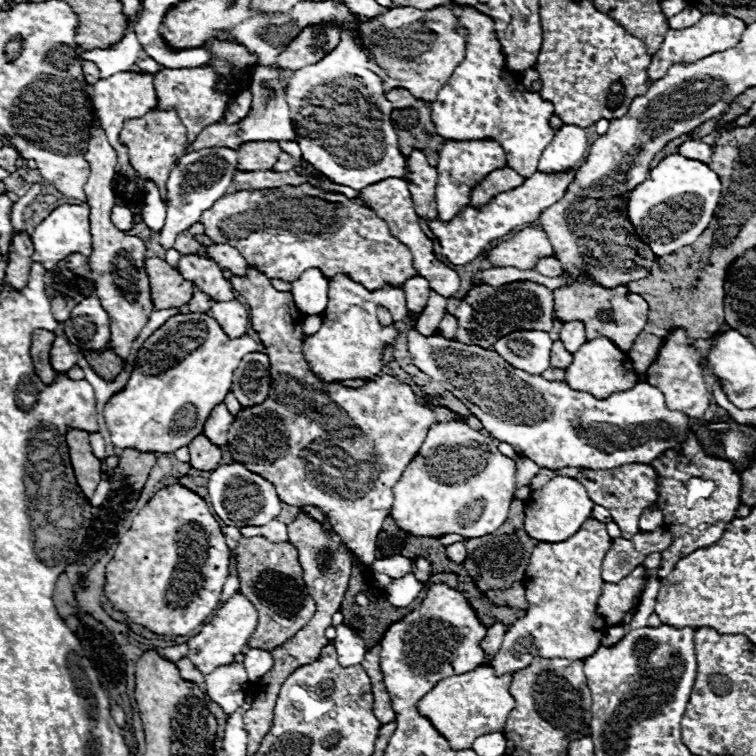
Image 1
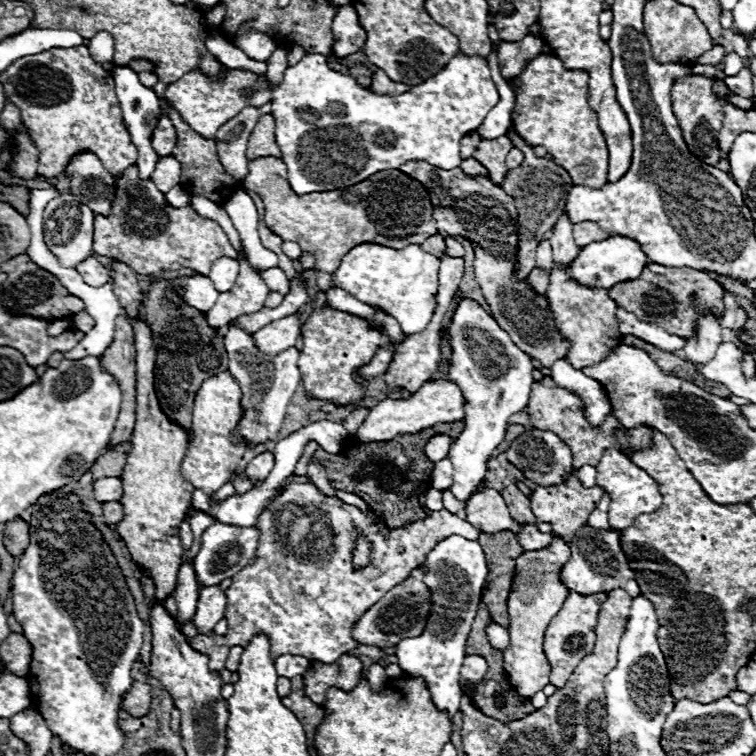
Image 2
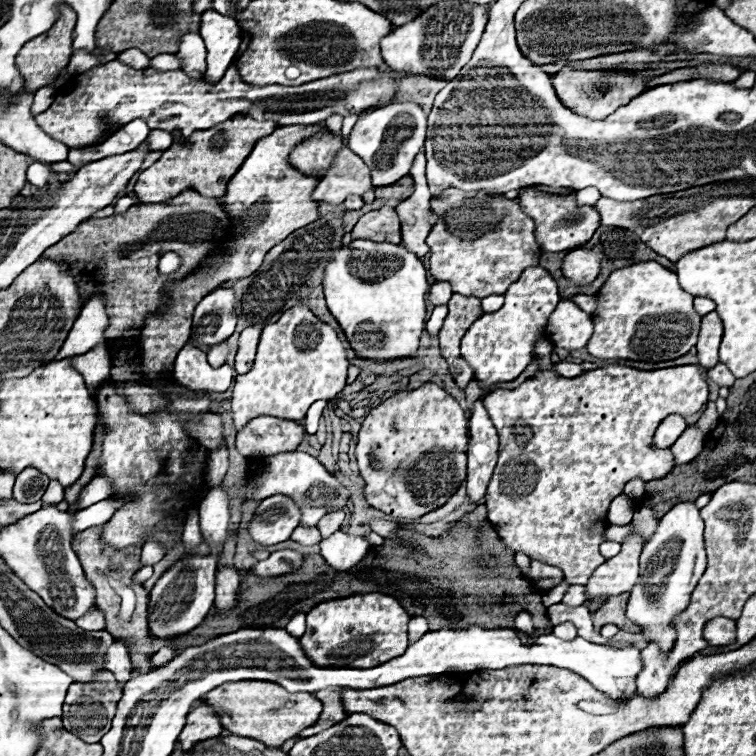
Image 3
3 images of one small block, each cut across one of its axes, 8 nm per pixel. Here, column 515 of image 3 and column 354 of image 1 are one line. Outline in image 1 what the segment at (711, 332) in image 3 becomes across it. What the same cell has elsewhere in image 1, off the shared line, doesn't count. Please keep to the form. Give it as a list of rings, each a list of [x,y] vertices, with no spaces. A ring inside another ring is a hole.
[[[250,266],[248,270],[248,276],[246,278],[240,278],[240,276],[232,276],[230,278],[232,282],[232,288],[242,296],[242,300],[246,302],[248,306],[248,312],[250,312],[250,324],[252,328],[258,332],[264,348],[266,348],[266,354],[270,358],[270,374],[272,374],[272,388],[270,388],[270,396],[264,400],[264,404],[260,406],[254,406],[254,408],[246,408],[246,410],[240,410],[240,414],[234,418],[232,426],[230,426],[230,444],[228,444],[228,450],[230,450],[230,456],[236,460],[236,462],[242,462],[250,472],[256,472],[260,474],[262,478],[266,478],[268,482],[274,484],[276,488],[276,494],[282,502],[290,504],[290,506],[318,506],[320,510],[324,510],[328,514],[328,522],[334,526],[334,530],[338,532],[338,536],[342,536],[342,540],[348,544],[348,548],[354,552],[354,554],[360,554],[360,560],[364,564],[372,564],[374,562],[374,552],[376,552],[376,538],[382,530],[382,524],[386,520],[386,516],[390,514],[390,508],[392,508],[392,488],[394,484],[400,480],[402,472],[406,470],[406,466],[410,464],[410,460],[414,458],[414,454],[418,452],[418,448],[422,446],[424,438],[426,438],[426,432],[430,428],[430,424],[434,424],[436,420],[442,420],[442,418],[460,418],[458,414],[450,412],[448,408],[442,408],[442,406],[436,406],[434,410],[426,408],[424,404],[416,404],[414,400],[414,392],[410,390],[408,384],[402,384],[398,382],[394,376],[382,376],[378,378],[376,382],[366,382],[362,388],[346,388],[346,386],[340,386],[340,384],[326,384],[322,382],[318,376],[314,376],[308,368],[308,362],[304,360],[304,354],[302,354],[302,326],[304,326],[304,312],[300,312],[292,300],[292,294],[290,292],[278,292],[272,284],[270,284],[270,278],[266,278],[264,274],[260,274],[256,268]]]

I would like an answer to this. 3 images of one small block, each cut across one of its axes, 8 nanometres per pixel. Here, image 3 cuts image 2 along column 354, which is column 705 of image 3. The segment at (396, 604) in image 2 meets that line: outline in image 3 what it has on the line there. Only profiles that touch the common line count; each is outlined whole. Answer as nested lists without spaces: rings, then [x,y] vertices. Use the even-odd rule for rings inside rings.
[[[716,616],[706,622],[704,638],[710,646],[726,646],[736,638],[736,622],[732,618]]]

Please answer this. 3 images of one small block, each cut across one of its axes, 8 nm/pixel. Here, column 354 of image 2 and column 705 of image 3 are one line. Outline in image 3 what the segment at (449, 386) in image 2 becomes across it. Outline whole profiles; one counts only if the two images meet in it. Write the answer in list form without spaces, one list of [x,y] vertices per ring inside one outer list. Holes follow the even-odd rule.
[[[690,424],[684,434],[676,440],[676,444],[672,444],[672,454],[674,454],[674,462],[676,464],[688,464],[688,460],[694,460],[704,446],[704,438],[706,432],[698,430],[694,424]]]

